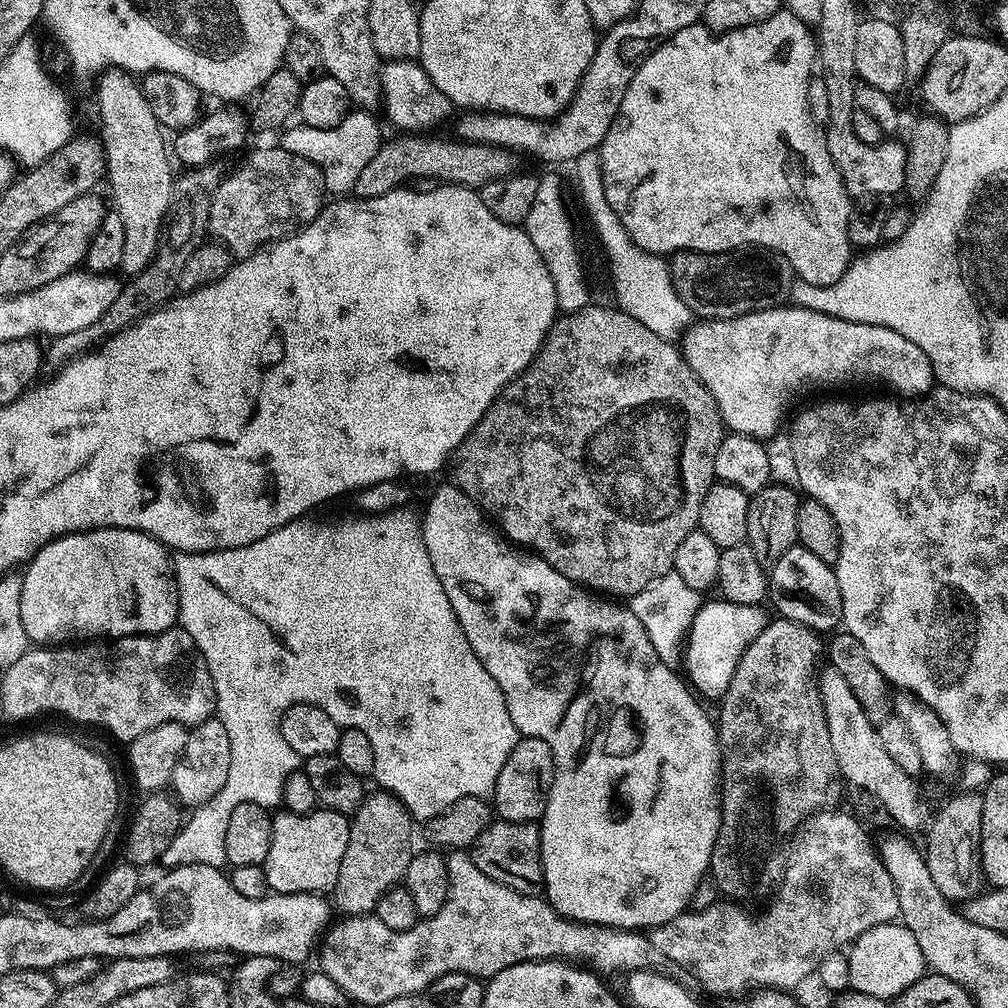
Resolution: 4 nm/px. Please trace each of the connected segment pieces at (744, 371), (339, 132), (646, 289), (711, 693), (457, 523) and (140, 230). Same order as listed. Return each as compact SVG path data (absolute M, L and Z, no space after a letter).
M781 306L742 314L725 320L705 320L693 323L683 333L684 361L710 390L720 411L720 418L729 433L754 436L767 441L775 437L788 412L788 407L803 392L815 388L840 388L843 384L881 384L900 398L927 396L937 383L930 358L894 330L866 322L846 322L811 306Z
M353 109L338 126L330 130L294 124L281 133L283 136L278 144L288 153L298 154L323 169L324 186L329 193L346 194L352 191L363 167L374 158L384 141L384 134L381 134L380 126L372 115L365 109Z
M599 151L579 156L574 162L575 168L576 188L580 191L584 212L592 219L592 228L604 247L605 258L608 259L608 272L612 275L612 288L616 291L615 303L623 312L630 314L630 318L638 318L642 326L654 330L654 334L665 338L679 337L693 323L694 317L686 302L682 302L682 298L678 298L674 290L668 273L668 260L663 255L638 247L626 226L622 226L622 218L618 218L610 202L606 202Z
M715 598L701 603L700 610L692 623L686 641L685 663L688 662L687 679L691 687L701 697L709 696L712 702L719 701L724 691L730 686L730 678L734 678L734 670L742 658L742 654L762 634L762 630L770 623L761 605L738 606L723 598Z
M447 483L442 485L429 498L428 505L425 506L424 512L422 511L422 539L426 542L426 554L430 554L430 566L434 566L434 574L438 574L438 582L442 582L442 590L446 590L446 598L450 598L450 606L454 606L454 614L466 634L466 642L470 642L474 654L478 654L478 662L482 662L482 666L486 666L486 670L490 673L490 678L494 678L494 682L498 682L498 686L506 698L506 710L510 710L510 718L514 718L514 726L517 733L521 737L529 736L530 738L538 738L542 742L546 742L546 746L550 746L552 757L554 758L554 766L556 767L554 782L552 783L552 788L548 791L548 801L546 802L544 815L538 821L540 826L540 857L542 858L542 870L544 871L543 895L546 897L548 903L552 905L553 910L562 914L568 920L579 920L583 924L601 924L602 926L614 928L651 930L666 922L670 922L674 918L678 918L684 912L689 911L695 891L698 890L698 882L702 880L704 875L710 872L714 842L718 838L718 830L720 829L720 785L722 783L722 773L720 771L720 738L713 717L711 720L704 713L703 706L699 704L701 701L698 699L697 693L689 687L685 677L681 673L680 677L673 665L662 662L662 658L658 658L658 650L654 650L654 642L650 642L650 634L646 634L642 622L638 622L638 618L632 613L631 607L624 605L623 608L620 605L623 603L617 602L615 599L605 598L603 595L580 587L580 585L575 584L570 578L558 574L558 570L554 570L554 566L547 564L541 556L537 556L509 542L493 527L489 517L481 512L480 507L461 488L457 488L455 483Z
M111 68L96 82L96 108L100 111L98 134L104 145L106 181L108 180L109 186L112 187L112 200L116 203L113 204L114 211L122 218L122 230L126 230L126 243L122 250L120 268L128 271L128 274L135 274L141 272L154 258L164 225L170 215L174 183L173 161L170 159L166 140L164 144L165 133L160 127L158 118L154 118L154 110L150 110L150 102L146 102L146 94L141 90L137 77L122 68Z

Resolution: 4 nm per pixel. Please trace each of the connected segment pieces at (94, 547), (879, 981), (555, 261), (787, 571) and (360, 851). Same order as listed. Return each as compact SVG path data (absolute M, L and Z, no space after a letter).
M94 528L91 532L72 532L68 536L59 536L28 561L22 572L21 616L29 641L36 646L68 646L73 642L96 642L101 638L119 638L122 636L155 636L177 623L180 615L180 599L176 585L176 571L172 568L172 556L169 549L159 544L145 532L136 532L132 528Z
M892 921L866 930L849 947L847 958L849 987L856 992L871 994L883 1000L893 1000L925 975L927 964L914 934L903 923Z
M554 172L541 175L538 178L537 193L534 194L534 203L530 206L530 212L524 223L524 229L542 256L546 268L554 281L555 300L557 309L565 312L576 312L588 303L592 296L586 284L582 258L576 244L574 226L564 200L564 188L561 178Z
M793 546L778 558L778 562L771 565L768 577L768 591L770 604L777 608L779 615L786 620L793 620L802 626L812 629L817 634L831 633L841 627L842 590L838 590L838 578L833 565L822 562L810 550Z
M375 791L365 795L358 810L350 817L350 842L346 846L346 854L342 854L342 866L338 866L334 904L339 911L340 908L344 911L345 917L371 913L378 898L403 881L410 862L417 854L417 849L412 848L412 835L417 825L408 807L391 792Z

